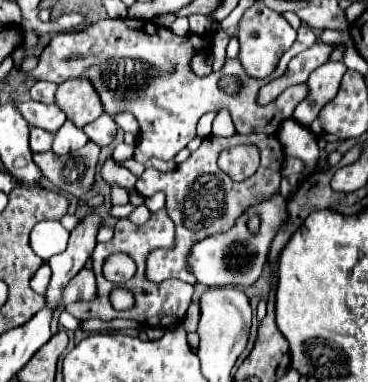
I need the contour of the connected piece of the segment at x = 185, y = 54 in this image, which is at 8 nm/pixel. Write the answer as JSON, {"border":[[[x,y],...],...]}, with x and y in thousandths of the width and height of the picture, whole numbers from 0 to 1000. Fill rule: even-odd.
{"border":[[[274,50],[242,60],[226,76],[155,86],[139,102],[139,113],[117,128],[106,170],[90,186],[73,186],[68,202],[90,212],[144,212],[155,223],[198,202],[231,202],[236,212],[253,212],[253,228],[264,233],[280,280],[296,301],[345,291],[361,296],[378,317],[383,359],[367,385],[367,416],[378,427],[399,427],[410,411],[459,421],[530,359],[535,317],[568,291],[617,285],[639,322],[639,343],[666,353],[693,343],[747,348],[769,317],[791,312],[802,275],[813,275],[813,264],[834,254],[840,228],[829,217],[785,228],[720,280],[698,280],[693,259],[704,228],[758,202],[758,191],[774,186],[780,165],[802,139],[840,128],[861,107],[856,86],[834,65],[818,65],[807,86],[807,107],[769,141],[753,181],[726,207],[677,202],[666,181],[655,181],[649,154],[611,154],[595,186],[573,186],[568,196],[546,202],[519,186],[519,154],[541,134],[579,118],[579,86],[514,86],[486,97],[465,76],[432,71],[394,50]],[[622,191],[649,196],[660,212],[655,243],[639,254],[611,249],[590,223],[590,212]]]}

